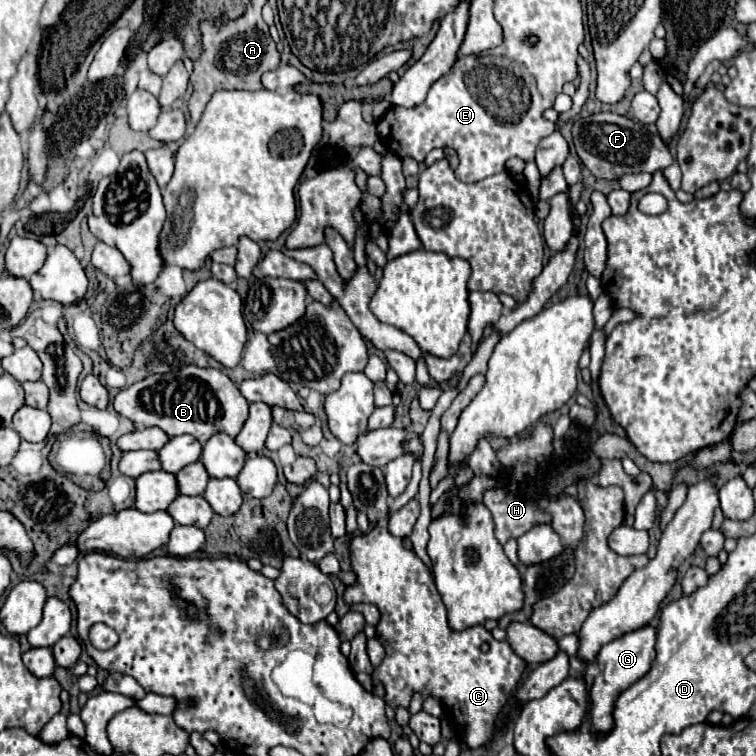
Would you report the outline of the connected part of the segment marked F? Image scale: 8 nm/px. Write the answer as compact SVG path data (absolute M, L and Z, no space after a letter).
M613 112L591 114L587 118L581 116L573 118L571 136L579 160L597 178L617 180L623 174L635 174L635 172L653 174L673 164L673 156L667 144L657 134L653 134L645 124Z

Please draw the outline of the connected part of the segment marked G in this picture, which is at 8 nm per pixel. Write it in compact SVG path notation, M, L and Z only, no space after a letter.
M643 626L639 630L633 630L633 632L627 632L619 638L615 638L613 642L605 644L599 650L599 654L597 654L599 676L593 680L593 686L589 690L591 732L597 732L597 734L611 732L611 728L613 728L611 712L613 712L615 700L619 698L619 692L627 690L631 684L635 684L635 680L643 678L649 672L651 662L655 658L655 636L657 636L657 628Z

